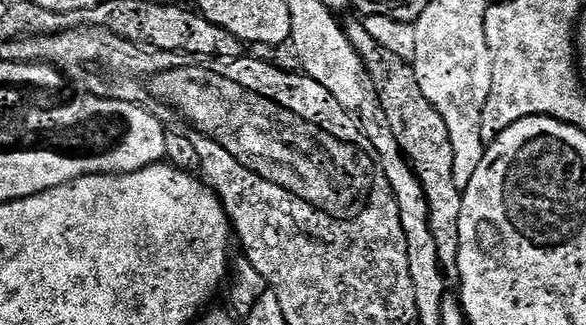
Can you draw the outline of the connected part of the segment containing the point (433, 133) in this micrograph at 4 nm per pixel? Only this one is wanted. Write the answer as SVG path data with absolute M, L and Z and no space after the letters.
M361 19L345 21L348 42L360 54L372 82L376 86L376 94L380 98L380 106L384 110L384 118L388 118L388 126L392 126L392 134L396 134L396 142L402 155L410 161L418 181L422 183L424 194L428 198L428 214L432 226L432 242L436 242L436 254L442 263L442 271L447 281L454 282L458 278L458 251L460 250L460 206L463 189L456 186L456 178L452 174L452 138L448 138L448 126L444 126L444 118L424 98L420 90L420 82L416 82L413 63L396 58L392 50L384 50L372 34L368 34L365 23Z

